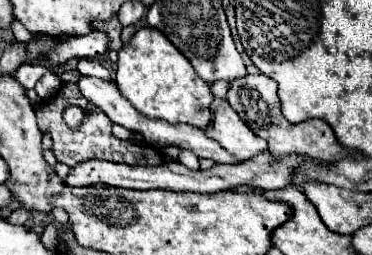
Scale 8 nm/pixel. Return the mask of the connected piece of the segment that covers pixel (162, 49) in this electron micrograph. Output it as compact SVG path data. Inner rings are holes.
M146 26L140 28L130 42L118 52L118 70L116 84L118 90L138 108L138 112L160 118L170 124L192 124L196 128L206 128L212 120L210 86L194 72L186 56L158 30Z

